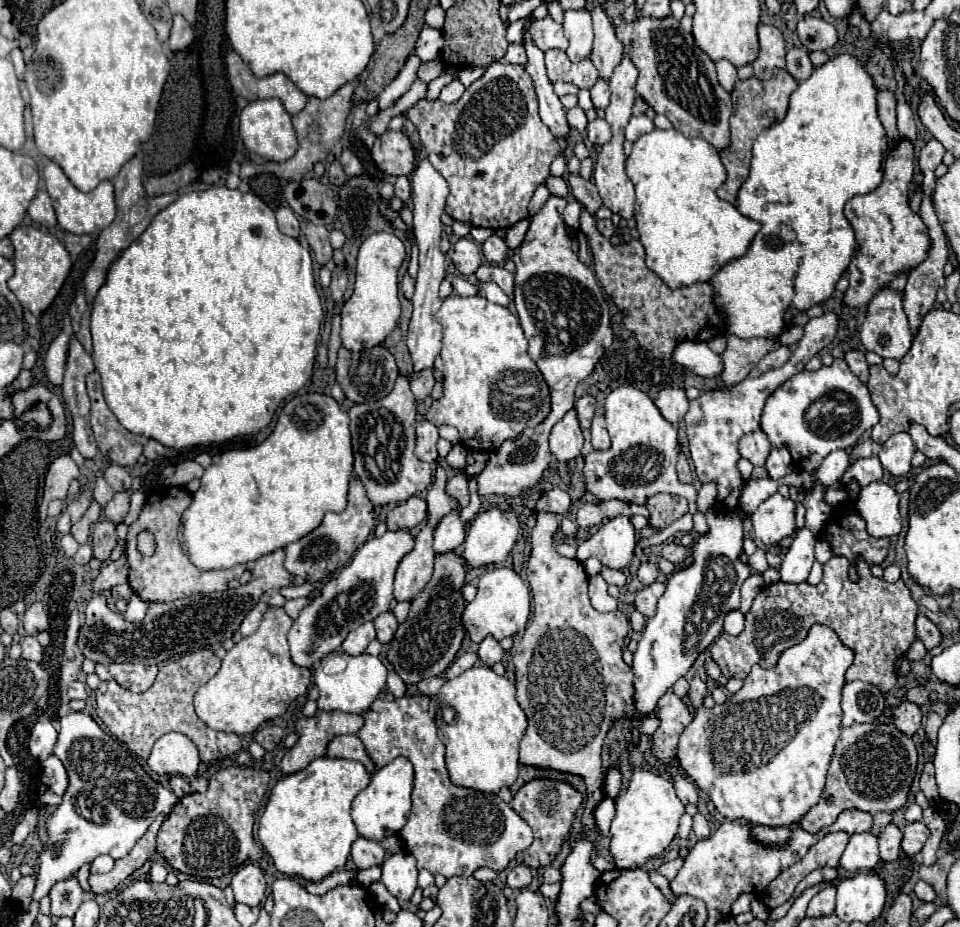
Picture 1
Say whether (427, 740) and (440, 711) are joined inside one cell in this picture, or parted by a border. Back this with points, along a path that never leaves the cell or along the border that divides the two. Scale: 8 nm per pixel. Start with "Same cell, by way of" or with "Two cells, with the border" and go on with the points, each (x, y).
Two cells, with the border (430, 698), (428, 714), (436, 723), (438, 736), (446, 747), (445, 761), (451, 783), (459, 787), (476, 789), (477, 791), (487, 793)

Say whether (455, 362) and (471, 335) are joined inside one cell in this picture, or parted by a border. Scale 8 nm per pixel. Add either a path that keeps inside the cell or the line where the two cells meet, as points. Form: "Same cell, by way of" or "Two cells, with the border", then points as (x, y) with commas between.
Same cell, by way of (457, 354)

